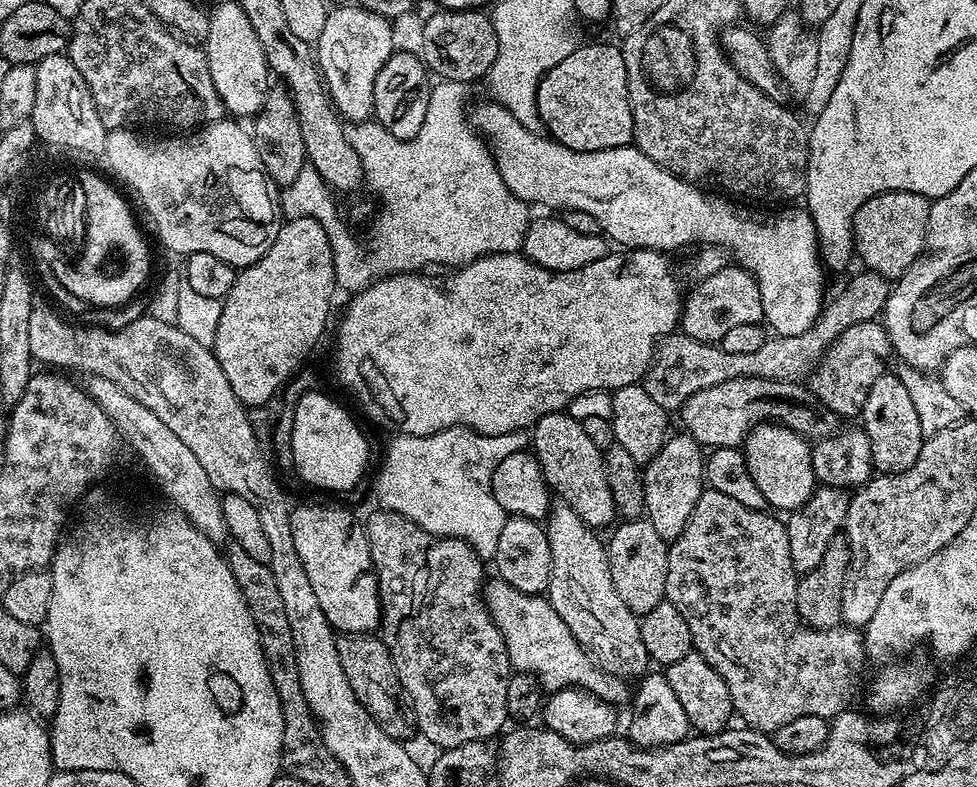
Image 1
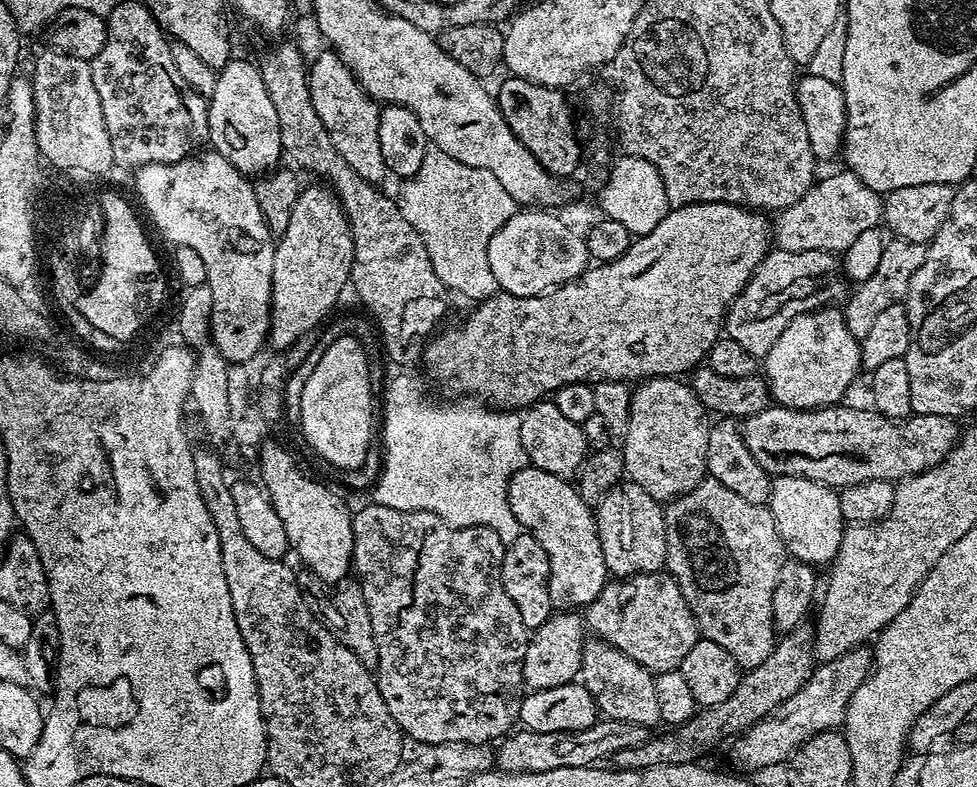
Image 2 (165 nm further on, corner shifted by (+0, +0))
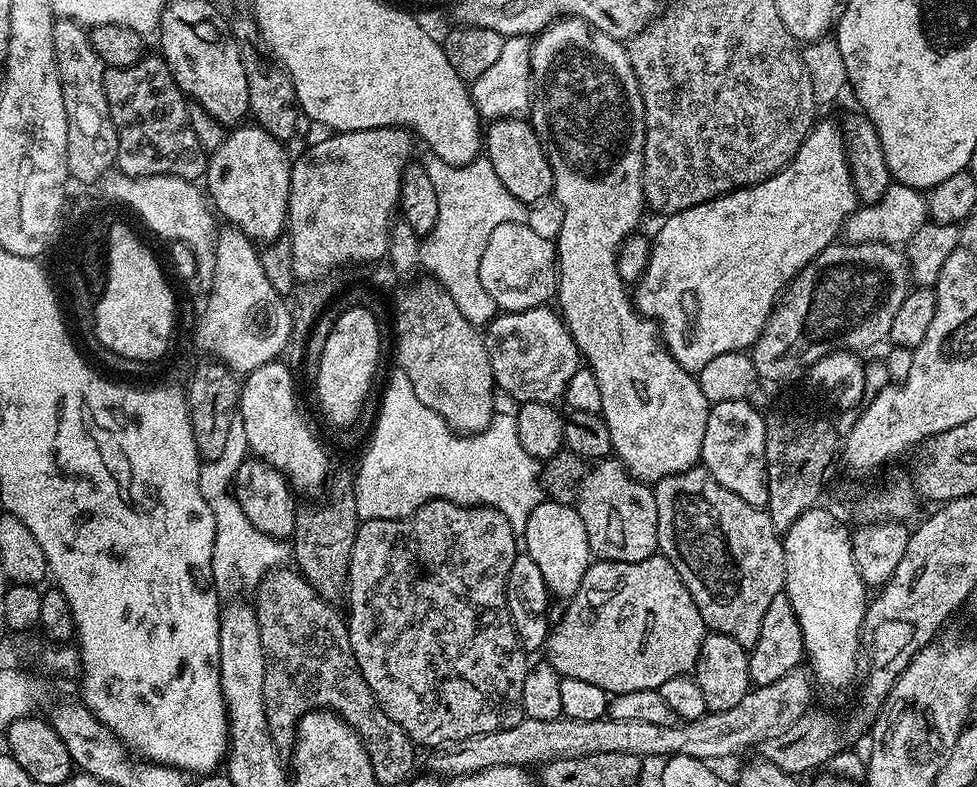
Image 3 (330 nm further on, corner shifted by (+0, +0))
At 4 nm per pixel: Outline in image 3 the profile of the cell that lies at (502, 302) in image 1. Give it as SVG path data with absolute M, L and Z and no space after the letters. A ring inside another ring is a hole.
M817 119L812 125L810 134L802 142L798 154L778 174L774 174L768 180L752 184L749 188L738 188L734 192L727 192L725 196L719 196L705 204L690 206L690 210L682 210L663 221L664 225L661 226L660 233L652 240L652 254L648 270L635 285L634 303L641 314L659 324L660 335L664 337L664 345L668 348L668 353L688 372L698 374L702 366L706 366L706 362L711 362L713 358L718 358L718 354L751 349L753 342L759 338L761 333L760 324L764 325L764 319L771 318L780 297L784 295L792 280L815 256L822 254L822 250L837 243L844 223L848 220L848 215L856 211L858 207L856 183L852 180L852 167L848 165L846 132L841 125L840 128L832 120Z

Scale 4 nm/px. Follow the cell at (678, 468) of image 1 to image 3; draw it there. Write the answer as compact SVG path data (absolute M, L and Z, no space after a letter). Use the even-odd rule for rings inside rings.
M575 18L554 20L531 41L531 46L534 99L530 104L530 123L532 129L540 135L540 140L544 143L544 152L548 155L548 161L554 174L554 182L552 183L554 197L561 204L563 213L561 232L554 241L558 265L558 279L554 296L556 300L560 299L558 308L562 313L564 325L568 327L568 333L572 336L572 343L578 346L587 367L591 368L594 376L598 378L599 389L602 390L600 412L612 435L612 450L615 459L619 460L636 479L655 482L667 476L685 472L700 464L700 451L702 450L702 440L706 434L706 418L710 405L702 394L699 379L684 369L668 353L668 348L664 345L664 337L660 335L659 324L648 319L636 309L633 297L630 295L629 285L625 284L622 274L618 274L616 260L620 256L620 247L629 236L639 229L636 227L639 226L644 212L646 213L644 198L644 131L646 130L646 122L644 121L644 103L638 86L638 78L634 74L634 66L630 66L627 47L621 41L610 38L610 34L602 34L602 30L590 26L584 20Z

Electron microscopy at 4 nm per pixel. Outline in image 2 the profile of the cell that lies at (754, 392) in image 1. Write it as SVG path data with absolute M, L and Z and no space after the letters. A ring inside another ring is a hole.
M844 402L828 407L812 409L769 406L755 412L743 421L744 441L754 458L769 474L781 476L805 476L819 484L826 484L833 490L849 488L867 480L890 480L899 482L913 472L925 472L934 467L944 455L956 445L958 439L957 421L951 416L911 415L901 421L891 420L871 407L847 408Z

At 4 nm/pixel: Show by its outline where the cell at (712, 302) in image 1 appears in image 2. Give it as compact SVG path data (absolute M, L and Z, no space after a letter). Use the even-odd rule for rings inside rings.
M781 248L769 251L764 261L752 272L734 302L728 307L728 314L722 325L727 339L738 342L750 355L764 358L772 346L772 336L779 336L792 320L792 300L788 296L796 296L796 292L788 292L788 288L796 288L792 284L792 276L841 276L842 268L837 257L822 250L806 250L805 252L787 252Z

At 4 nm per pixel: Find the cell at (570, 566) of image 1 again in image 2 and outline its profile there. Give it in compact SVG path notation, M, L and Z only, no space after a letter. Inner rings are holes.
M585 639L578 676L584 688L595 698L597 709L607 719L634 722L649 730L655 729L655 724L661 723L658 698L654 694L656 681L653 673L605 640Z

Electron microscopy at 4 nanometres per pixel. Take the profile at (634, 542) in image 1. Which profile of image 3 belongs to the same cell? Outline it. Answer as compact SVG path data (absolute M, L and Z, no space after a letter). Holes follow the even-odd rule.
M609 458L589 467L576 493L576 512L586 526L593 553L602 560L642 562L658 552L658 506L655 491L636 479L619 460Z

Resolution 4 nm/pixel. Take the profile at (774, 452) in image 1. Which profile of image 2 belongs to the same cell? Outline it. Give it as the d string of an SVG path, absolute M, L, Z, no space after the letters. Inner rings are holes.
M776 474L771 477L771 481L772 492L766 507L772 512L774 526L778 526L785 553L804 564L831 565L838 554L838 546L846 527L839 495L828 485L808 480L805 476Z

